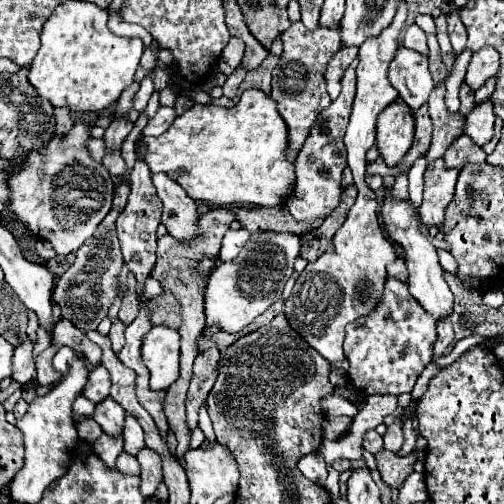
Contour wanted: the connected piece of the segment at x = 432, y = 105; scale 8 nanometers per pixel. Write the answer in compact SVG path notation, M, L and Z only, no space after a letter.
M440 80L428 100L428 112L434 124L428 162L432 162L432 158L440 158L446 152L446 148L464 132L464 118L452 118L452 114L446 110L444 96L446 96L446 82Z

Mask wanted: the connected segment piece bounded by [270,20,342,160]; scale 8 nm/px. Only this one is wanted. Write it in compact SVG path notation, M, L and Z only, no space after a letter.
M296 20L290 24L286 32L282 32L280 38L284 42L284 52L280 56L278 66L272 72L272 94L270 96L276 100L278 112L288 124L290 160L294 160L316 116L322 112L322 108L330 104L324 74L326 74L326 68L332 56L342 48L342 30L340 26L336 26L336 28L322 28L322 32L318 28L314 32L314 30L308 30L302 24L302 20Z

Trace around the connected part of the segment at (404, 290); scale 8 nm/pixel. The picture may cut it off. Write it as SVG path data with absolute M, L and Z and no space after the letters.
M388 276L388 282L384 286L384 298L378 304L378 308L370 316L362 316L346 326L346 340L344 340L344 354L350 360L348 378L352 384L366 394L404 394L412 392L418 376L426 368L426 364L432 360L432 346L436 340L436 322L430 322L430 314L414 302L414 296L408 292L408 286L404 282L398 282L396 278Z

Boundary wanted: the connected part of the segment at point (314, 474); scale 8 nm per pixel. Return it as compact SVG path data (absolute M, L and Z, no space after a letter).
M312 452L312 454L304 456L304 458L298 462L298 470L300 470L308 480L312 480L312 482L316 482L316 484L320 484L320 486L324 484L326 476L328 476L326 464L324 464L324 460L322 460L322 456L320 456L318 452Z

